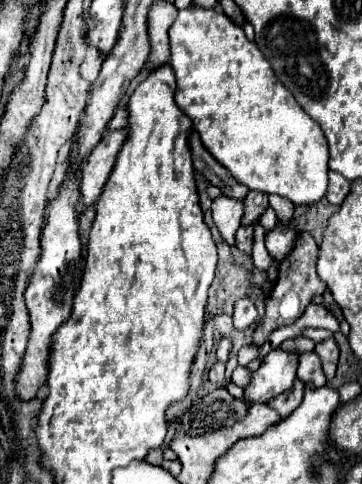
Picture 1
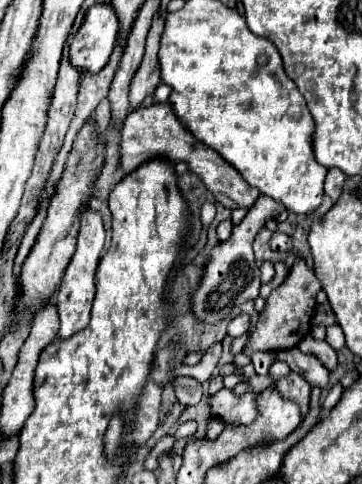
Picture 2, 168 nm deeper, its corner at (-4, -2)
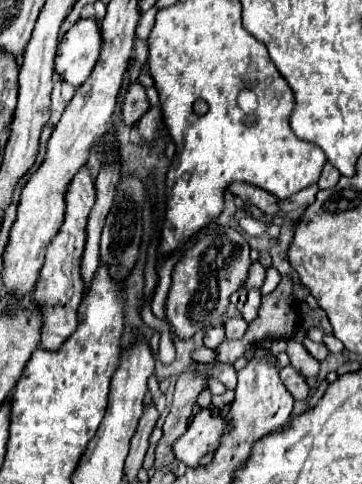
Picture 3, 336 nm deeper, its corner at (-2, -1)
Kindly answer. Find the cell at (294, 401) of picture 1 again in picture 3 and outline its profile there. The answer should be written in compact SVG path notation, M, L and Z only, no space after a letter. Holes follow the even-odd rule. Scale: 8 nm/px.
M292 365L280 369L280 377L282 377L286 389L292 393L292 397L294 397L296 401L306 401L310 389L308 389L304 377L302 377L302 375L292 367Z

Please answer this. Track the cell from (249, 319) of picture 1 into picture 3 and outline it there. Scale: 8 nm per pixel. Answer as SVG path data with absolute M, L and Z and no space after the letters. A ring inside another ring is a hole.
M232 317L232 319L224 321L224 327L226 327L226 337L228 339L242 339L248 323L242 317Z

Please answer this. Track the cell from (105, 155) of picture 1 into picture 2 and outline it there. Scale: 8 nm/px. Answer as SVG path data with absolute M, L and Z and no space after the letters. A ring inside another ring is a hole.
M152 104L150 108L132 110L122 124L120 136L122 136L120 140L122 172L132 172L138 164L146 162L148 158L162 156L172 162L186 162L188 168L192 168L192 172L196 172L202 178L202 182L218 198L218 202L230 210L250 208L260 196L256 188L248 186L248 182L240 178L240 174L224 158L220 158L220 154L216 154L212 148L208 148L204 142L192 136L192 132L178 120L178 116L174 116L174 110L170 104Z

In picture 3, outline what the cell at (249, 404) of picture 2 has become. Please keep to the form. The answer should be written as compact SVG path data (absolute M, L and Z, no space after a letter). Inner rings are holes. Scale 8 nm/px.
M200 409L186 433L172 445L172 453L186 467L198 467L206 453L214 453L226 429L226 419L212 415L210 409Z

